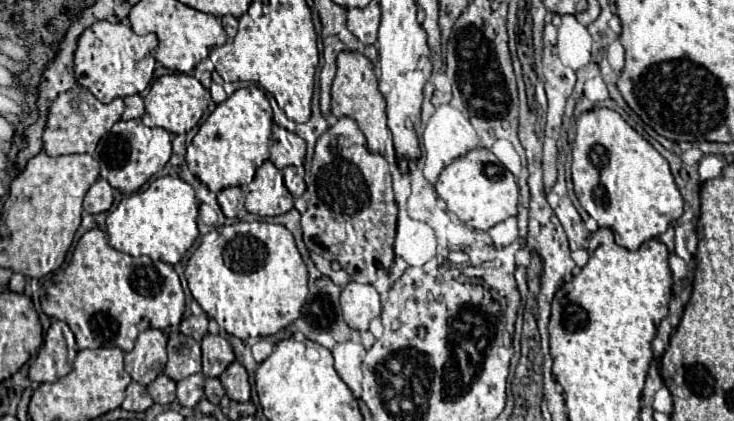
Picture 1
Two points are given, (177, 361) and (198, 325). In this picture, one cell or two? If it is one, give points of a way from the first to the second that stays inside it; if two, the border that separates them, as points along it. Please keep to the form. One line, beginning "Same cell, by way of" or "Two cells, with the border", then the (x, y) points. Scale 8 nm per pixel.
Two cells, with the border (177, 330), (183, 334), (186, 334), (187, 336), (193, 337), (194, 339), (196, 339), (196, 341), (201, 342)

